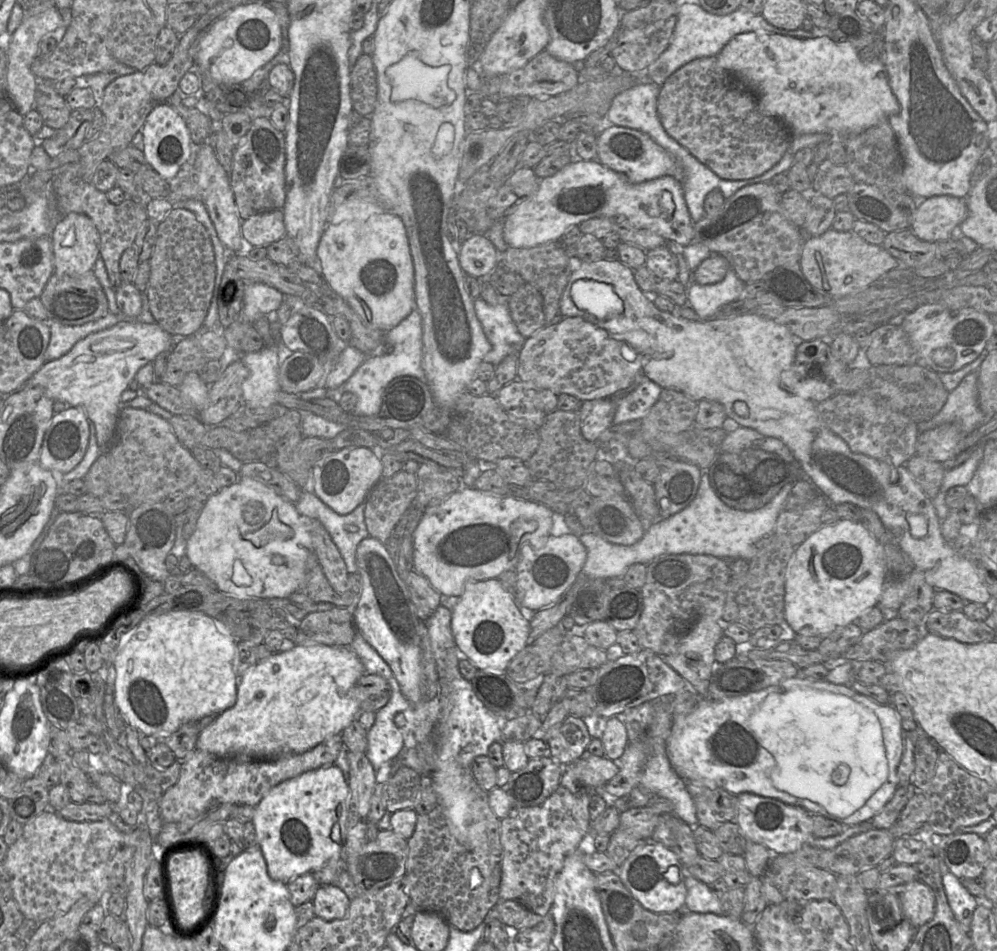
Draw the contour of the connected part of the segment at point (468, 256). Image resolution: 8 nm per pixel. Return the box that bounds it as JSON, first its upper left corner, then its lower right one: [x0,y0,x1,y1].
[458,234,499,275]

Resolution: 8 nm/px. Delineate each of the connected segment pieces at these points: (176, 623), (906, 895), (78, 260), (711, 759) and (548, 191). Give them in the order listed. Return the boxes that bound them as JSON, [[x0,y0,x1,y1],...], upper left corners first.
[[114,611,237,740],[899,880,935,929],[52,212,100,276],[666,676,904,827],[503,158,694,248]]

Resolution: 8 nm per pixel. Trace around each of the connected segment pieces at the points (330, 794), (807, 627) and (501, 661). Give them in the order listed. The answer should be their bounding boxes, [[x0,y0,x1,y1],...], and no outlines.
[[253,765,348,884],[784,519,886,637],[452,578,532,671]]

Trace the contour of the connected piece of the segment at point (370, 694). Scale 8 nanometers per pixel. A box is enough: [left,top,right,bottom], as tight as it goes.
[354,674,391,712]

